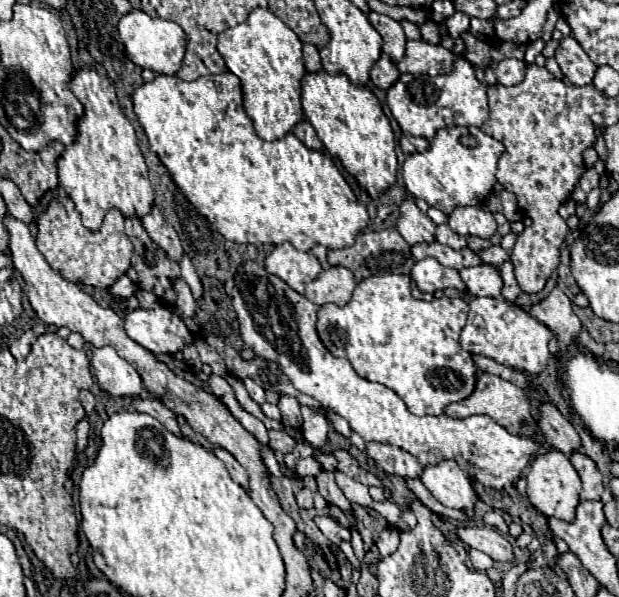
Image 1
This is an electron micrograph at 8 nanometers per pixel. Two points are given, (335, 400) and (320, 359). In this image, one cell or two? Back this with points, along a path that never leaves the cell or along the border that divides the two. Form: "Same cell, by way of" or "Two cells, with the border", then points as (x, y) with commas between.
Same cell, by way of (322, 382)

